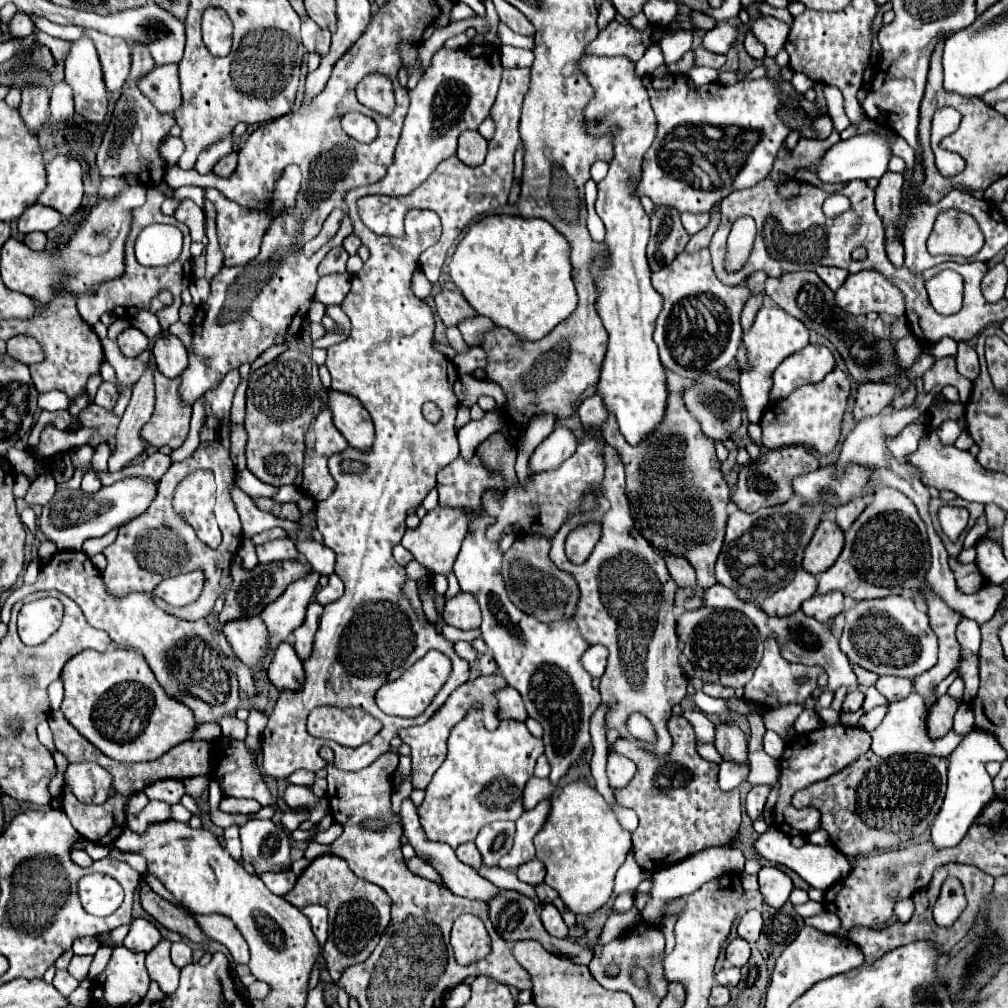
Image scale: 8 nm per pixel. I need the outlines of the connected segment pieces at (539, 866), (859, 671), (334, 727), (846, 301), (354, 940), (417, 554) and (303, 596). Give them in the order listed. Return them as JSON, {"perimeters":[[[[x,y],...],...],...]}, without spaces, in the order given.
{"perimeters":[[[[532,860],[532,862],[526,862],[526,864],[522,864],[522,866],[516,870],[516,876],[518,876],[522,882],[526,882],[526,884],[532,884],[532,886],[536,886],[536,884],[544,882],[546,870],[544,870],[544,864],[542,864],[542,862],[538,862],[538,860]]],[[[854,666],[854,674],[856,674],[856,678],[858,678],[858,684],[864,686],[864,688],[872,686],[872,684],[878,680],[878,674],[868,672],[868,670],[864,670],[864,668],[858,668],[858,666]]],[[[318,706],[308,716],[308,732],[318,738],[330,738],[344,746],[360,746],[368,742],[382,722],[362,708]]],[[[876,270],[848,274],[842,288],[836,292],[836,298],[838,304],[854,316],[868,312],[886,312],[898,318],[906,310],[904,294]]],[[[318,856],[298,876],[296,886],[286,892],[284,898],[298,909],[310,904],[322,904],[328,908],[330,932],[322,946],[322,956],[334,982],[340,980],[346,968],[364,962],[372,954],[384,928],[390,924],[390,896],[380,886],[354,876],[346,860],[338,856]]],[[[436,506],[432,512],[428,512],[420,520],[416,530],[410,530],[410,528],[406,530],[406,534],[402,538],[402,546],[406,550],[410,550],[414,554],[414,558],[422,566],[434,570],[436,574],[448,574],[448,572],[452,572],[452,564],[454,564],[454,560],[458,556],[458,548],[460,548],[460,544],[462,544],[462,540],[466,536],[468,522],[470,522],[470,518],[462,510]]],[[[312,570],[308,576],[292,582],[278,600],[264,608],[262,620],[272,634],[272,646],[278,646],[302,624],[306,608],[318,588],[318,578],[320,574]]]]}

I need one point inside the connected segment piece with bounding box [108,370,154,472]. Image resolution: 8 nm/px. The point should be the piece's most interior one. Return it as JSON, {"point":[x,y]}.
{"point":[141,406]}

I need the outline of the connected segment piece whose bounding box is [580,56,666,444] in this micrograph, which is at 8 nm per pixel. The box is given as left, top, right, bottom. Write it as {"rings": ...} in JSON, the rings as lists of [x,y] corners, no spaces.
{"rings":[[[584,56],[580,60],[580,68],[586,74],[588,82],[594,88],[594,98],[586,106],[586,128],[590,134],[614,134],[614,160],[610,162],[610,170],[602,182],[598,182],[598,200],[596,200],[596,212],[606,228],[606,246],[608,246],[608,266],[602,266],[602,260],[596,260],[592,266],[592,274],[596,276],[598,284],[598,314],[604,322],[604,328],[608,332],[608,352],[604,358],[600,382],[598,382],[598,394],[602,394],[606,410],[614,412],[622,436],[630,444],[638,444],[644,440],[660,422],[666,410],[666,374],[658,356],[658,348],[652,340],[654,322],[662,310],[662,296],[652,288],[650,282],[650,268],[646,260],[646,244],[650,236],[650,220],[640,204],[640,200],[634,196],[634,180],[638,180],[642,156],[650,148],[656,136],[656,116],[650,108],[650,98],[646,88],[642,88],[640,76],[634,76],[634,64],[626,60],[624,56],[618,58],[600,58],[600,56]]]}

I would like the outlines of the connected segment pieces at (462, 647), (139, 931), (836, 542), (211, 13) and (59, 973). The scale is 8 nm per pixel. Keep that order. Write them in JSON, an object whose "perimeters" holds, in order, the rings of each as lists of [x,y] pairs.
{"perimeters":[[[[456,642],[456,652],[458,652],[458,656],[460,658],[464,658],[464,660],[468,660],[468,662],[474,662],[476,658],[478,658],[478,654],[476,654],[476,650],[472,648],[472,644],[470,642]]],[[[136,918],[136,920],[132,920],[132,928],[130,928],[128,936],[124,938],[124,946],[132,952],[148,954],[160,940],[162,940],[162,934],[152,922],[148,922],[144,918]]],[[[822,520],[804,552],[802,568],[814,576],[830,568],[844,548],[844,532],[836,522]]],[[[206,8],[202,16],[202,36],[212,56],[226,56],[232,46],[232,22],[222,8]]],[[[56,970],[56,976],[52,980],[52,986],[62,994],[62,996],[68,996],[80,982],[74,980],[66,970]]]]}

